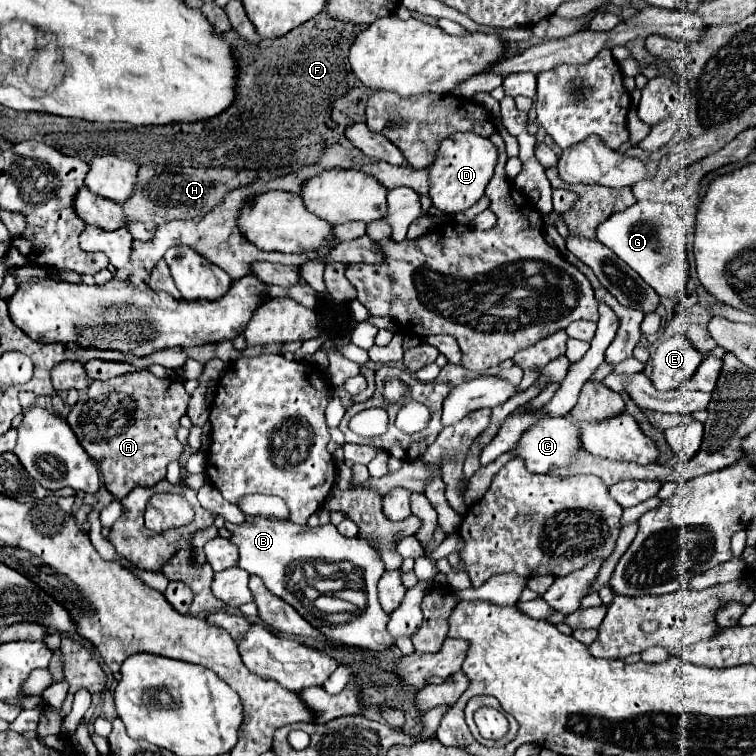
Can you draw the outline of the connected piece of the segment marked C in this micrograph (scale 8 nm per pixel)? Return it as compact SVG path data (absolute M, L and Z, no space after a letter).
M557 417L557 419L541 419L537 425L529 427L529 431L525 431L517 443L509 449L509 453L513 453L513 457L519 457L525 461L525 467L531 473L547 473L551 467L563 467L571 463L571 455L581 449L579 445L579 429L575 423L571 423L565 417Z

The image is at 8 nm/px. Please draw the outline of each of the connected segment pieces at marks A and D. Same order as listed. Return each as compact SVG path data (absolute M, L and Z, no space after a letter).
M143 369L105 381L93 381L71 407L67 423L81 447L95 459L109 493L121 499L137 485L157 485L157 481L165 479L167 465L181 459L183 443L177 439L177 429L179 420L187 413L187 403L189 393L179 379L159 379Z
M453 133L445 137L437 149L435 161L429 167L429 195L433 205L449 215L461 213L473 207L493 177L493 169L497 163L497 149L485 137L475 133Z

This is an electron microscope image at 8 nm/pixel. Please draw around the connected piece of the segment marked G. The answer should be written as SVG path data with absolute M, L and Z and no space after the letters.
M637 201L625 211L609 215L601 225L597 225L597 239L609 247L621 261L625 261L633 271L637 271L647 285L651 285L661 297L675 297L685 291L685 281L689 275L689 263L685 257L685 243L669 243L663 235L663 207L651 201Z

